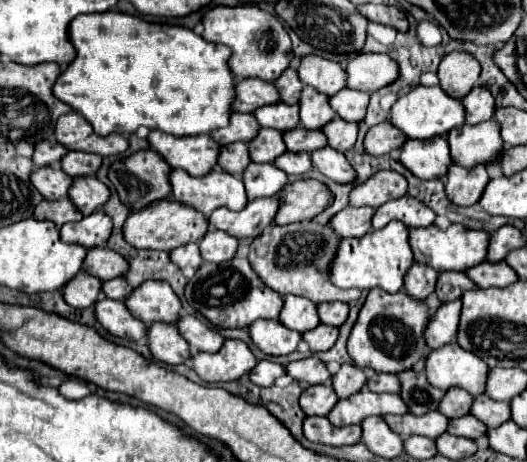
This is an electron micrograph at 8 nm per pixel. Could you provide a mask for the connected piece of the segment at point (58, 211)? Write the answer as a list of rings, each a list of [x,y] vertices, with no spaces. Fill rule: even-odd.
[[[44,198],[34,208],[34,218],[38,218],[38,220],[52,220],[56,226],[62,226],[66,222],[80,220],[82,214],[78,212],[78,208],[68,198],[60,198],[60,200],[46,200]]]

